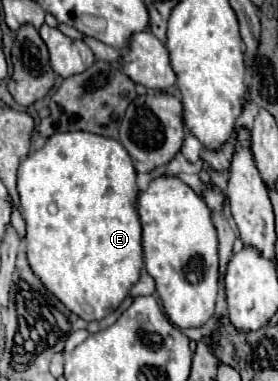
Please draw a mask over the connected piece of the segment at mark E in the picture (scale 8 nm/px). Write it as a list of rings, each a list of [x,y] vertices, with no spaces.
[[[85,131],[57,132],[53,134],[43,148],[39,148],[37,152],[29,154],[21,166],[19,166],[19,176],[17,176],[17,190],[21,196],[21,208],[23,208],[23,218],[27,224],[27,260],[33,268],[33,272],[39,276],[39,280],[45,284],[45,288],[49,292],[53,292],[71,312],[75,312],[77,316],[81,316],[83,320],[91,322],[91,320],[101,320],[107,314],[111,314],[129,294],[129,290],[133,288],[133,284],[139,282],[141,276],[141,268],[143,268],[143,242],[142,228],[139,226],[139,212],[135,210],[135,198],[139,194],[137,188],[137,172],[133,168],[131,156],[127,154],[127,150],[123,150],[121,142],[113,140],[113,138],[103,138],[99,134],[91,134]]]

